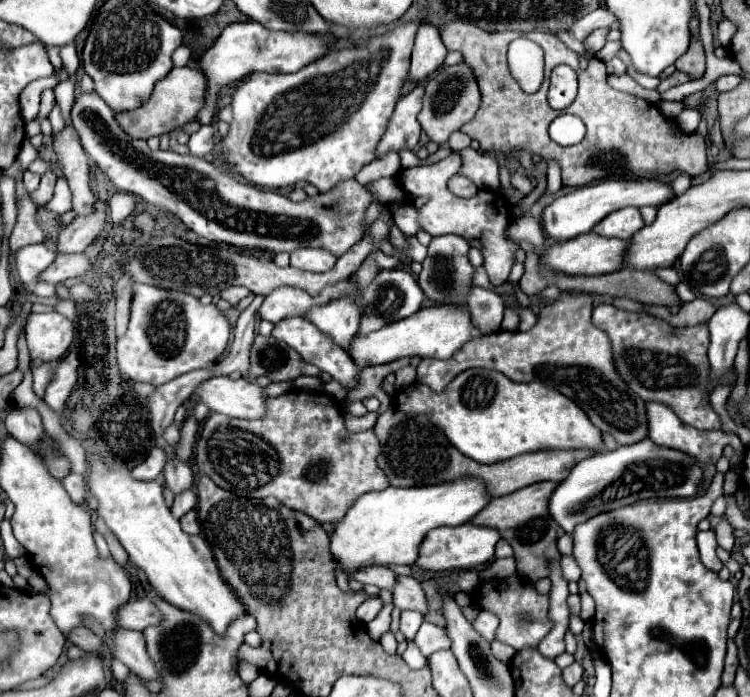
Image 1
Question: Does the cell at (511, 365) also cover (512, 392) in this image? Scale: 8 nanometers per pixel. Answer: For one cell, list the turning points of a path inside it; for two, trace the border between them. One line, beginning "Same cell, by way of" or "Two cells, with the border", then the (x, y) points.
Two cells, with the border (472, 369), (491, 369), (503, 373), (508, 379), (516, 383), (540, 382), (552, 389)

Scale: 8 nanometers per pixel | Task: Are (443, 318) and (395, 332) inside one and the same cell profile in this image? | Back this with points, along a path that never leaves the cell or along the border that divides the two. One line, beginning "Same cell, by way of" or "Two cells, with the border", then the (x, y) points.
Same cell, by way of (419, 323)

